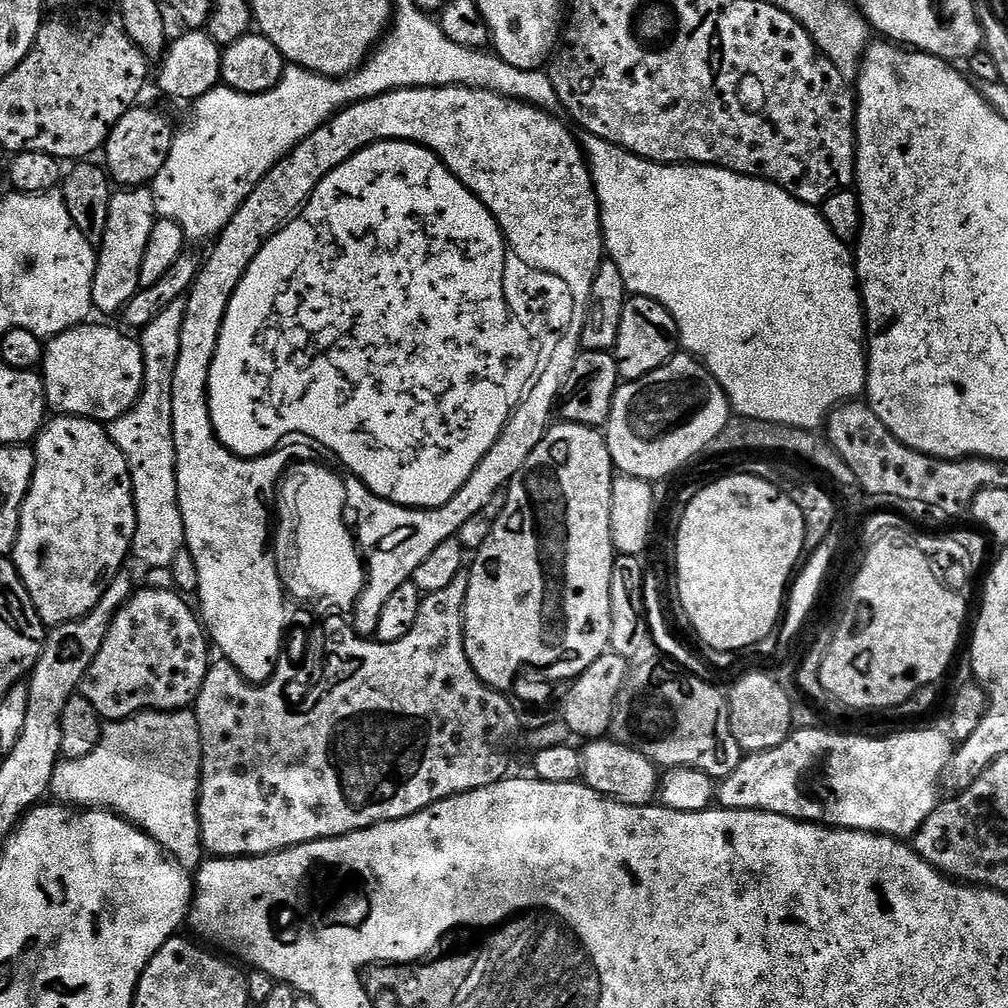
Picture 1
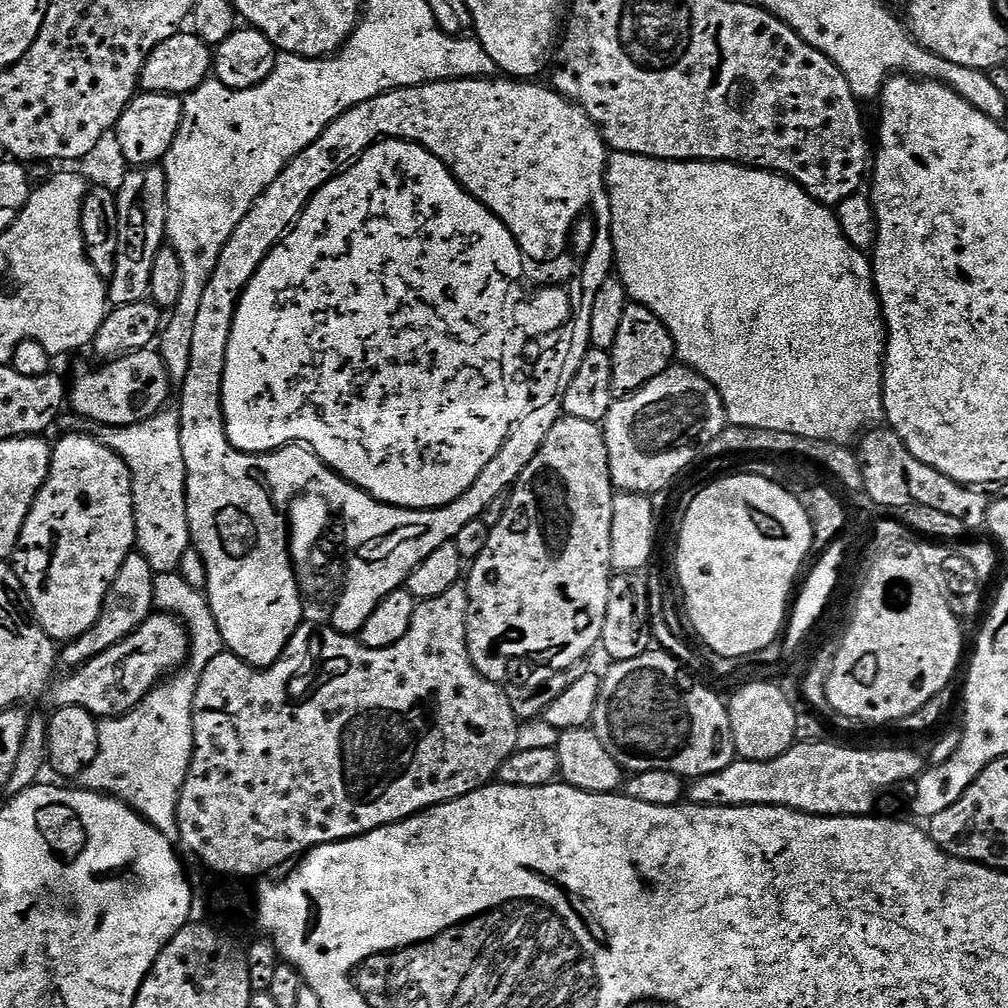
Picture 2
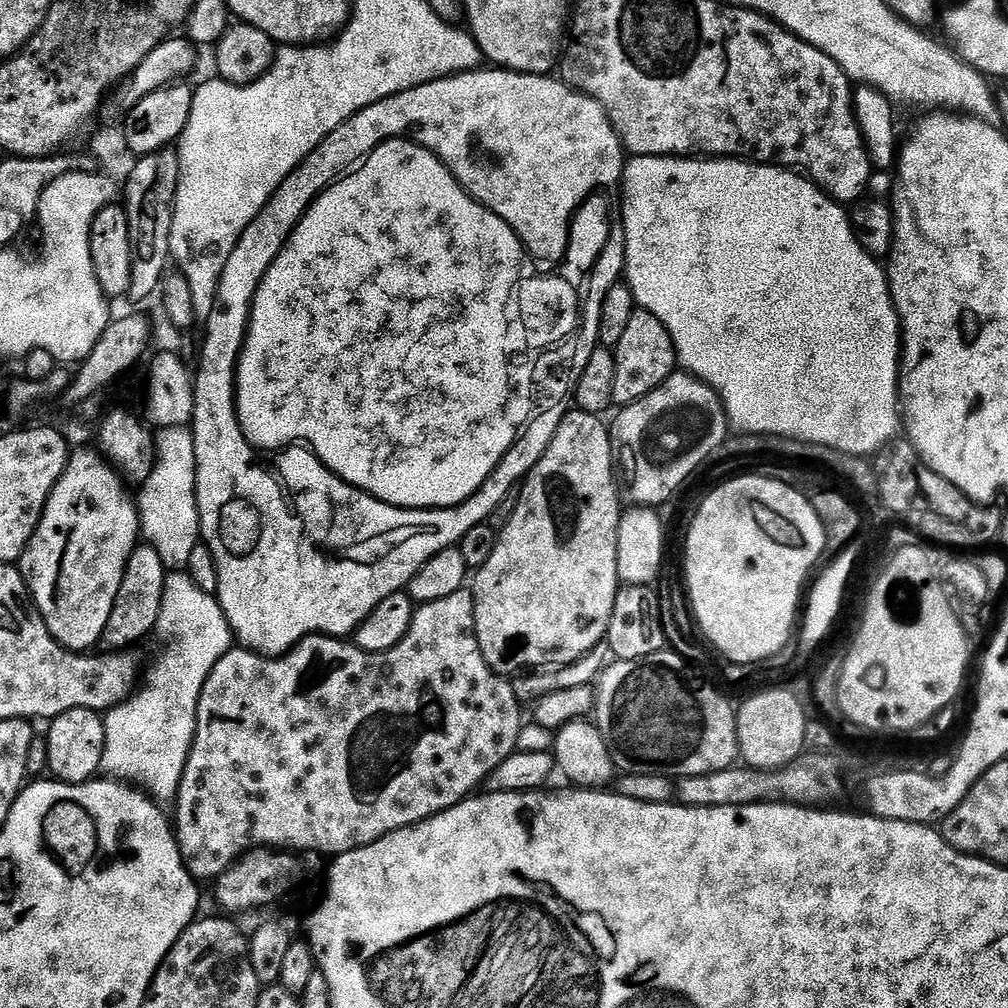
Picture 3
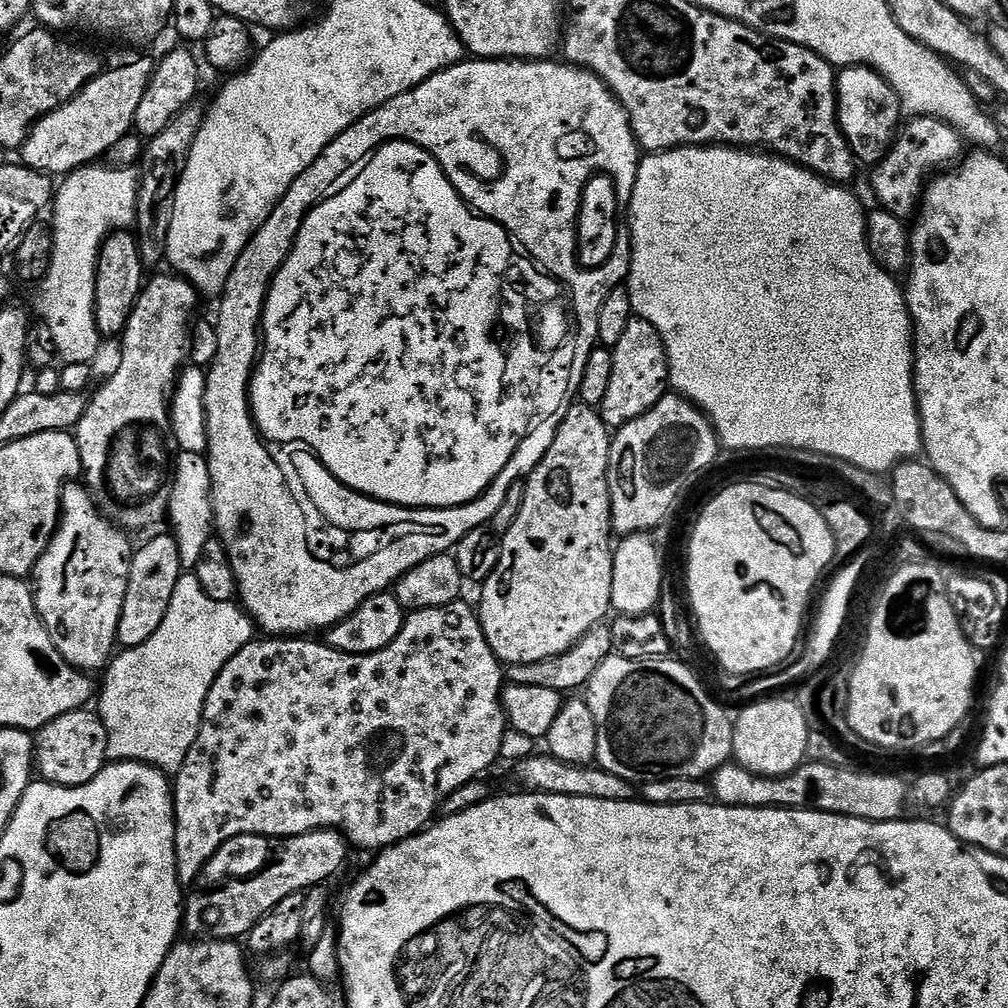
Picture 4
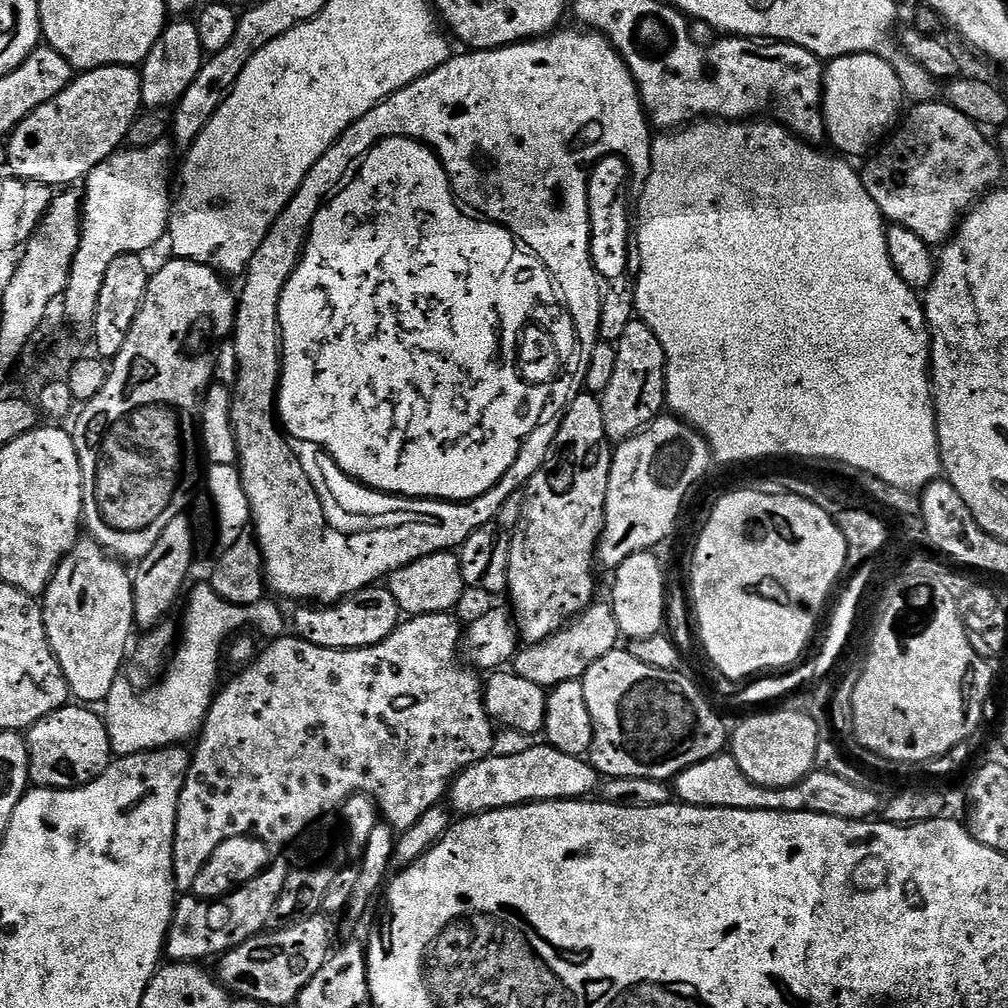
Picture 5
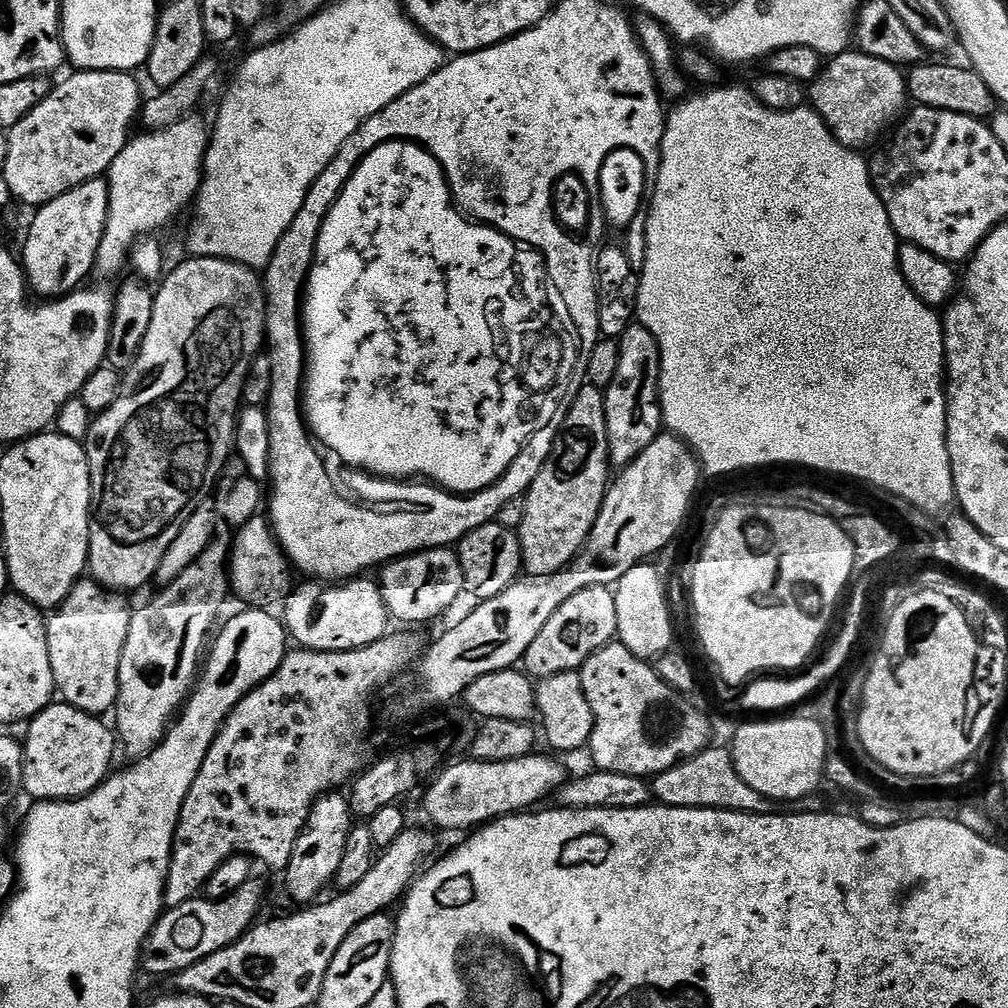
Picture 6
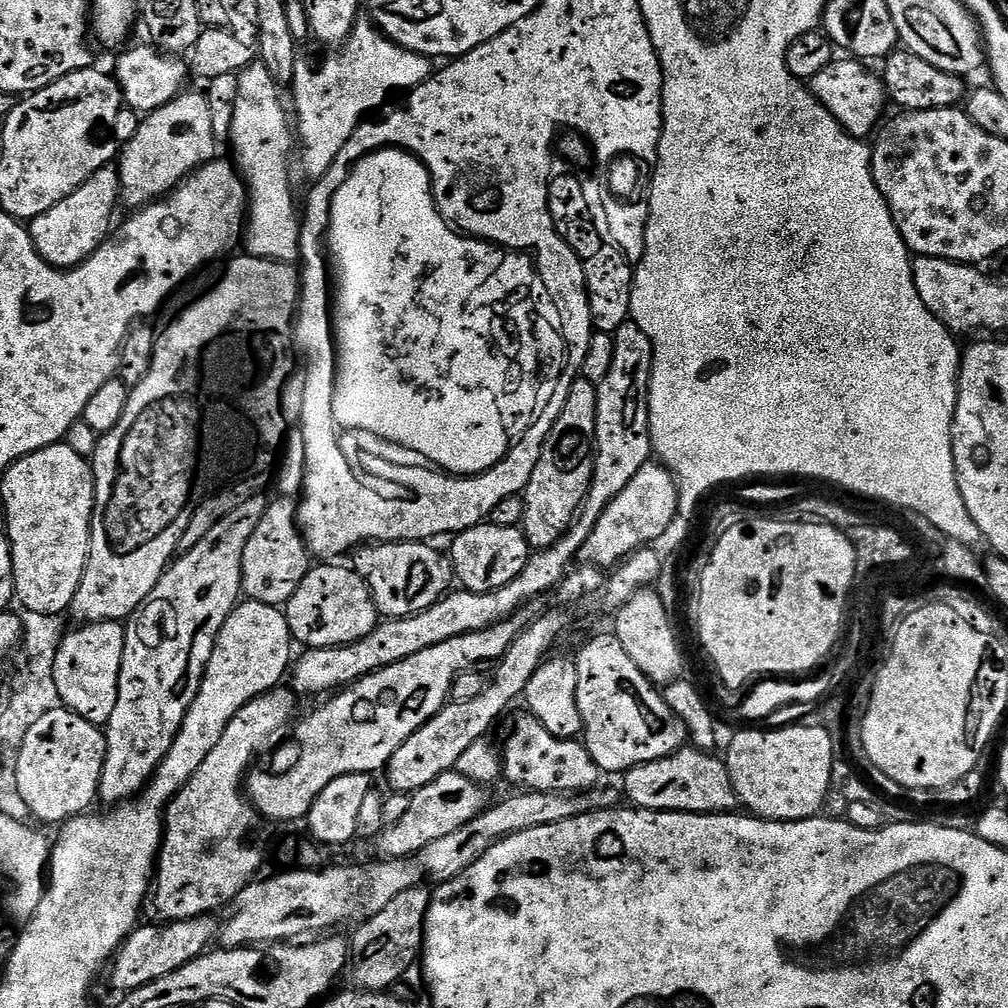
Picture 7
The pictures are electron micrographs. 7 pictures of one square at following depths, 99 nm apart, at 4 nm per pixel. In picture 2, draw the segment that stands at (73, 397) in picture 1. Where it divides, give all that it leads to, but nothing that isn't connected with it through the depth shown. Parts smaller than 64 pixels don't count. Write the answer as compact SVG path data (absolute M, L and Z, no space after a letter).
M155 347L119 356L99 366L101 368L78 373L76 381L70 384L70 408L78 415L99 426L125 428L158 414L167 405L164 403L168 400L168 391L171 388L173 391L174 380Z

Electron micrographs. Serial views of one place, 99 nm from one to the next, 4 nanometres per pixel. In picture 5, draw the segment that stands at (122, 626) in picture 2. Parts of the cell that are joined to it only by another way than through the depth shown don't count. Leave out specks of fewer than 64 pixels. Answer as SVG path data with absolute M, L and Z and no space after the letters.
M187 515L174 518L174 522L170 522L170 526L166 526L166 530L162 532L158 546L154 546L154 550L150 550L150 554L146 554L146 558L142 558L135 565L132 593L137 629L157 628L159 624L165 623L167 616L164 615L176 603L181 603L182 593L185 591L184 583L187 582L188 575L192 572L192 563L196 560L196 532L188 519Z

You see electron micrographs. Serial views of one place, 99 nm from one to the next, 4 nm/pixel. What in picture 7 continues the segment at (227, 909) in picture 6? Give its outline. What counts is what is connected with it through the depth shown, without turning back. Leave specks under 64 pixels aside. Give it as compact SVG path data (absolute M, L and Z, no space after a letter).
M211 915L194 916L189 920L173 920L157 926L155 923L145 923L128 935L128 939L120 945L111 961L112 984L117 993L133 992L138 986L146 986L166 974L174 974L186 962L204 955L208 944L214 940L214 924L212 928Z

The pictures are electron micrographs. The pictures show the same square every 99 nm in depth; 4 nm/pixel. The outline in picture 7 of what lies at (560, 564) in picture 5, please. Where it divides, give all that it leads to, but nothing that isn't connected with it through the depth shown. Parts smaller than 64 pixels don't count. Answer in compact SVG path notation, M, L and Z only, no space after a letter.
M583 378L569 384L559 405L558 418L544 443L544 453L534 466L534 474L524 487L524 518L522 531L533 549L543 550L560 541L576 519L596 465L596 419L598 418L598 388Z

